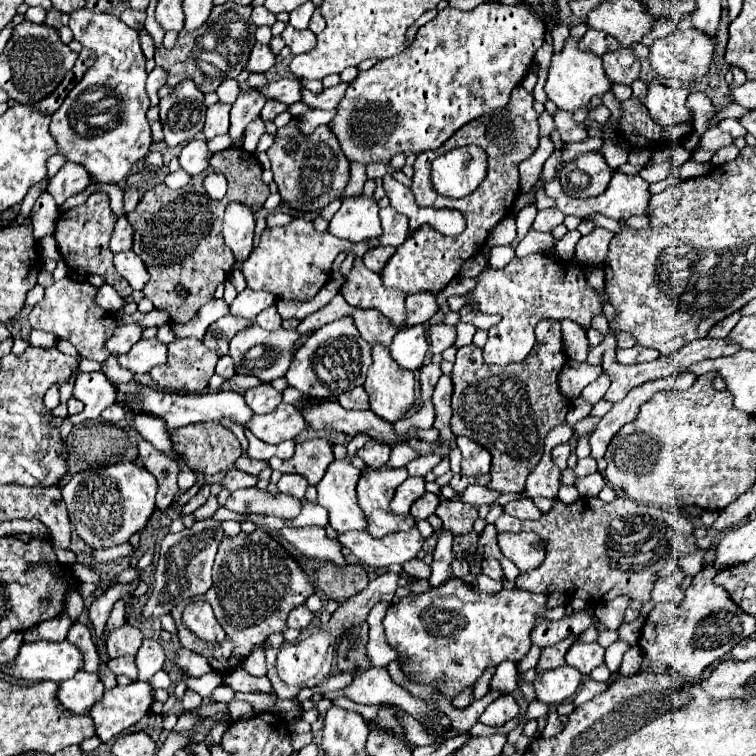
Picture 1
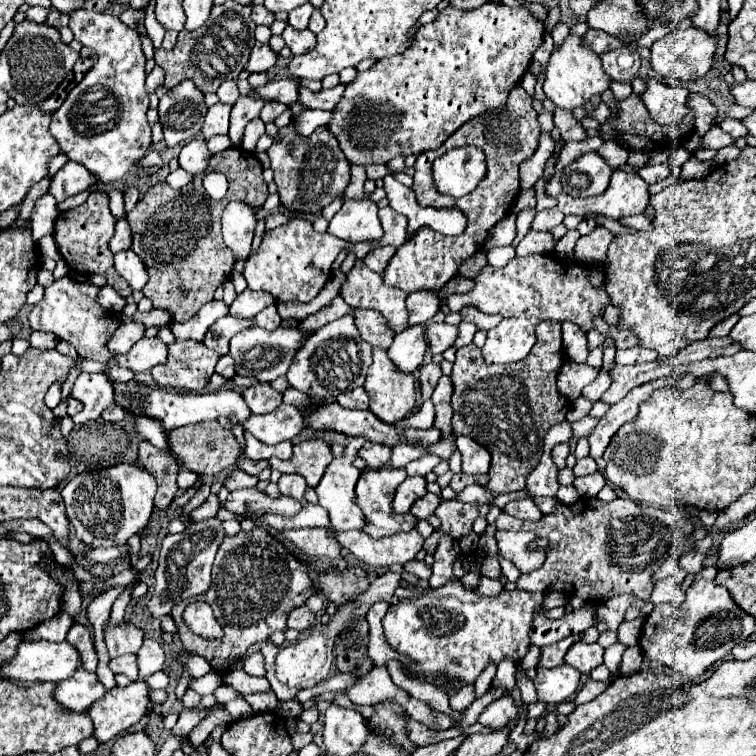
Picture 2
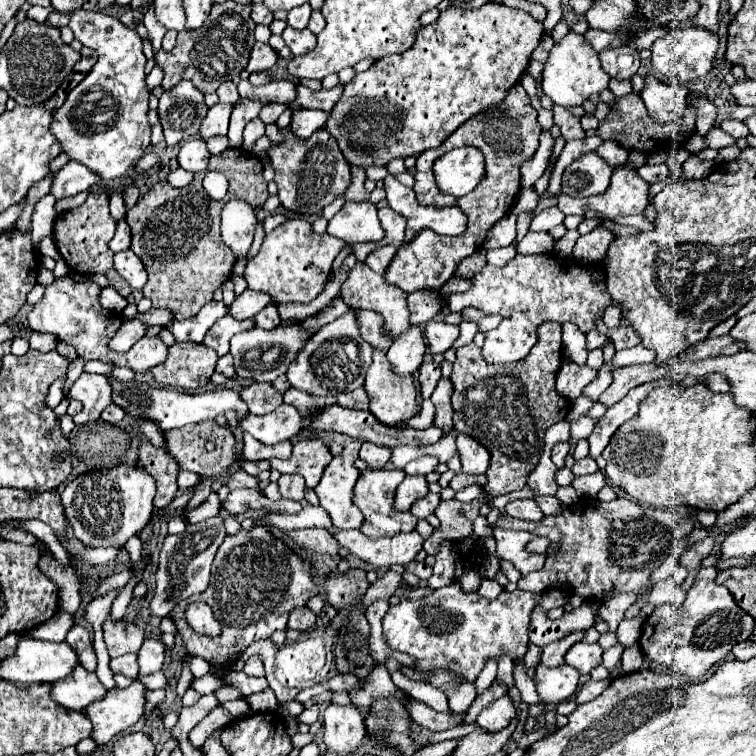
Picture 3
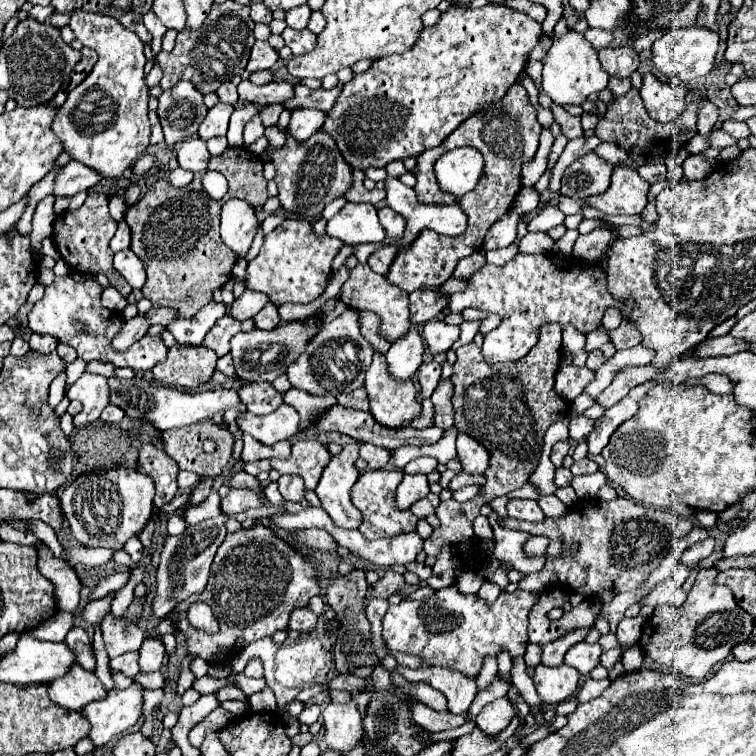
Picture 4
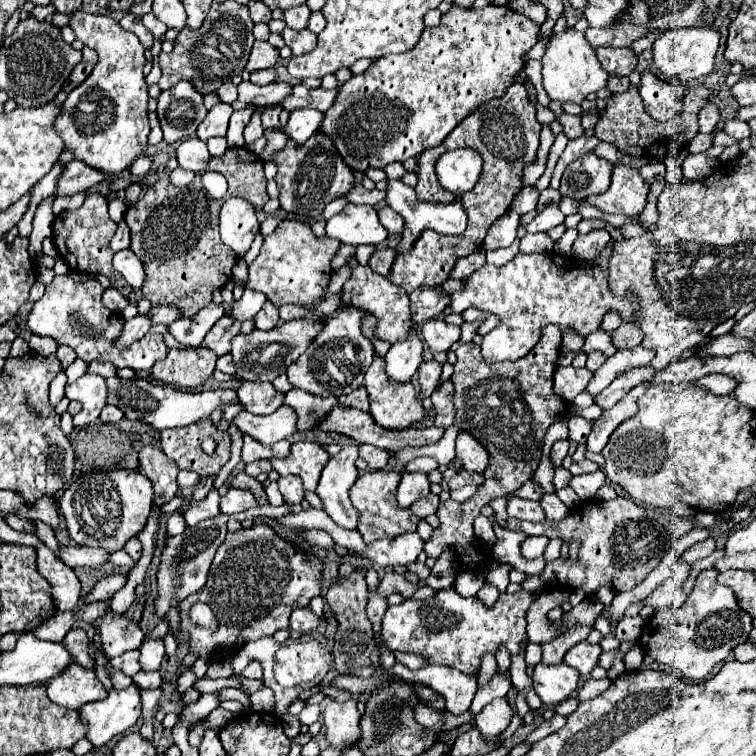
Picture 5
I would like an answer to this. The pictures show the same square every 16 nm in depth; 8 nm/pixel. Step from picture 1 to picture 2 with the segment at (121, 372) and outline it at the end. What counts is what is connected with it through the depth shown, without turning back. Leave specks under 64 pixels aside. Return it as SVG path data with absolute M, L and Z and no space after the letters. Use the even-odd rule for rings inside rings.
M114 359L109 360L107 365L107 376L110 381L128 382L134 378L134 374L131 370L120 367Z

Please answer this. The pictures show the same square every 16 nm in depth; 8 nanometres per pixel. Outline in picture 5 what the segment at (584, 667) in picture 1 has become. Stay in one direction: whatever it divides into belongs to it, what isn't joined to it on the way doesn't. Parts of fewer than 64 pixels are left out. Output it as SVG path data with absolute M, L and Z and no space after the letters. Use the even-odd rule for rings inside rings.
M578 642L574 644L566 656L564 656L564 664L576 668L580 674L590 674L594 666L598 666L598 658L602 654L600 644L588 644L588 642Z

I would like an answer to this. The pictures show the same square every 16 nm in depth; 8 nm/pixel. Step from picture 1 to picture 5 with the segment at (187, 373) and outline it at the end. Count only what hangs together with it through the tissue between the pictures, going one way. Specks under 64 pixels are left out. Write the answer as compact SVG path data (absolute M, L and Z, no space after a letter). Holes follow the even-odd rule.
M170 348L166 360L154 364L152 376L162 384L196 388L212 376L216 360L210 348Z

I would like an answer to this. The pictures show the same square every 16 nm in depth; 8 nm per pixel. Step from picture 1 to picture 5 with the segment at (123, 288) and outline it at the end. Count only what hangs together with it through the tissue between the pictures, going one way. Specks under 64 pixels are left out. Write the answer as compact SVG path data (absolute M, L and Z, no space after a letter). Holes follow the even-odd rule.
M88 194L86 196L86 202L78 210L62 212L62 214L56 216L52 238L54 238L54 244L56 244L58 254L70 266L70 270L84 272L84 274L104 274L104 276L108 276L110 284L122 296L128 298L130 292L132 292L132 288L112 268L112 256L114 256L114 252L110 250L108 244L110 244L114 232L116 232L116 222L108 214L108 200L106 200L106 196L102 196L102 194Z

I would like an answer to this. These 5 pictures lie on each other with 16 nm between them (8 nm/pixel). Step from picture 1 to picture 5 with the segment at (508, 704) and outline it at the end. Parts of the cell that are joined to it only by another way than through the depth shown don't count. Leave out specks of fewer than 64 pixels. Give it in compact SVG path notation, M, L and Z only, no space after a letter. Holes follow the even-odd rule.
M498 698L494 702L490 702L488 706L484 706L484 710L476 716L476 726L478 730L488 738L488 740L496 740L498 734L510 724L512 716L514 716L514 708L510 706L508 698Z

